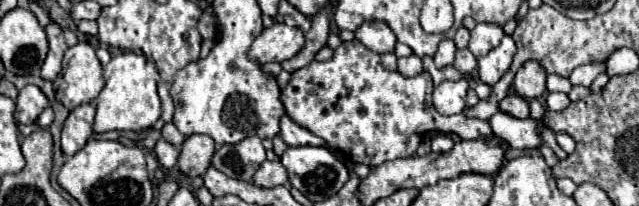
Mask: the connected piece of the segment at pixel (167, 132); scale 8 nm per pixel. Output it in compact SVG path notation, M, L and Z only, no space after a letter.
M166 123L166 125L162 127L162 137L164 137L166 141L170 141L172 145L176 145L176 147L180 147L182 141L186 139L186 137L174 127L174 123Z

